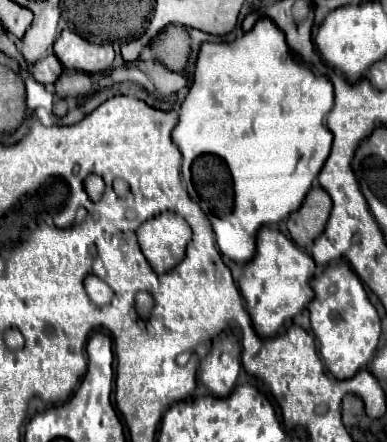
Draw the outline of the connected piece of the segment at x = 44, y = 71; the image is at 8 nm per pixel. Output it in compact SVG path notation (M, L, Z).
M48 55L46 59L40 59L36 65L26 65L26 69L34 75L34 79L46 87L52 87L58 77L62 75L62 65L56 61L56 55Z

